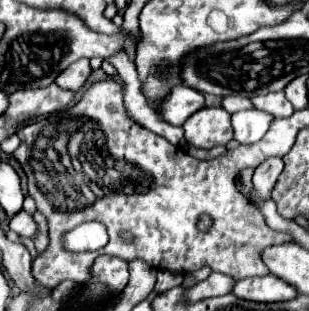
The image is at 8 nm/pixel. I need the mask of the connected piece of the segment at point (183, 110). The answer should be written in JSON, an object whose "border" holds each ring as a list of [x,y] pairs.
{"border":[[[177,84],[177,88],[171,88],[169,94],[165,94],[165,98],[161,98],[157,112],[165,122],[169,122],[173,126],[183,126],[183,122],[191,114],[201,110],[203,106],[205,106],[205,98],[201,92],[197,92],[189,86]]]}

